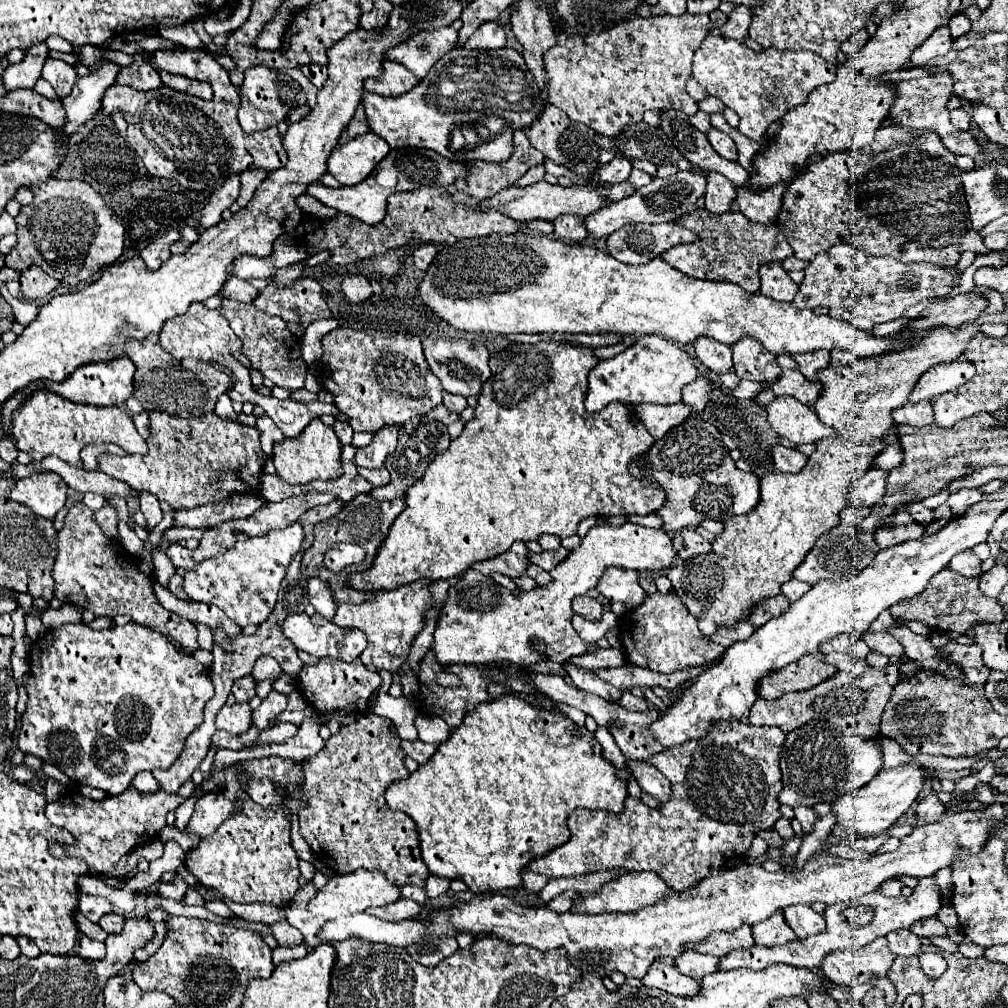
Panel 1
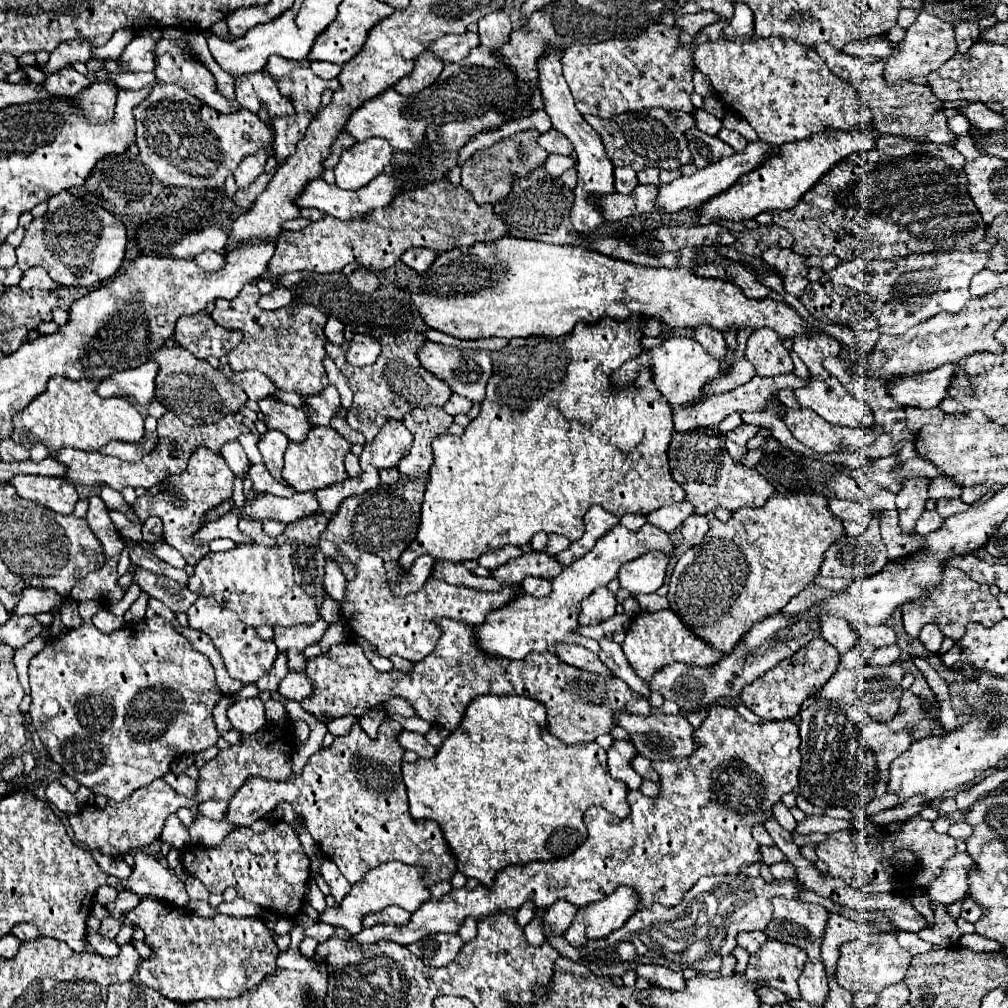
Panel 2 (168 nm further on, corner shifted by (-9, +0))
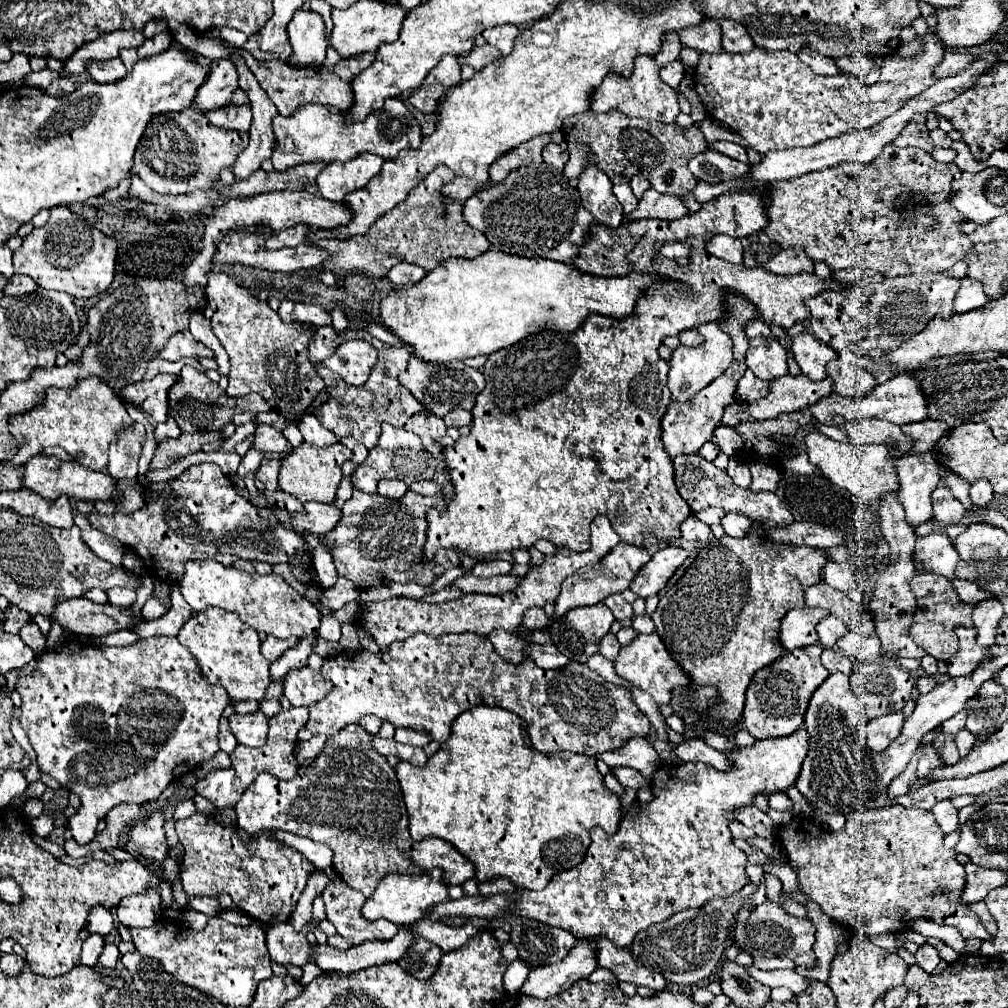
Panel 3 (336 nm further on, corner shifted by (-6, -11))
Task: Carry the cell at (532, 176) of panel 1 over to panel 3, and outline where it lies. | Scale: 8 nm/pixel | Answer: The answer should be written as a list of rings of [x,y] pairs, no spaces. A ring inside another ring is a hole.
[[[619,110],[605,114],[583,112],[563,120],[563,136],[569,150],[569,162],[563,170],[567,178],[577,178],[591,162],[603,170],[613,184],[629,182],[635,174],[645,176],[651,182],[651,188],[663,194],[687,194],[697,186],[697,178],[689,172],[687,162],[691,156],[701,154],[709,148],[703,132],[697,124],[681,130],[675,124],[651,122],[643,118],[629,118]]]

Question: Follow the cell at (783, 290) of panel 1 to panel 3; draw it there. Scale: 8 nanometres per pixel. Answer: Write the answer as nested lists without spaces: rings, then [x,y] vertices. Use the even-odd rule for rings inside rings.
[[[791,246],[775,254],[769,262],[763,264],[763,268],[773,274],[799,274],[799,272],[811,272],[813,262],[801,246]]]

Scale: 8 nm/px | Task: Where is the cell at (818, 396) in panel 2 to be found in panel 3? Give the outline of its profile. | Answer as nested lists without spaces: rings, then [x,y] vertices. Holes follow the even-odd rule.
[[[863,418],[863,420],[853,420],[843,426],[839,426],[853,444],[899,444],[899,452],[909,454],[913,448],[913,440],[901,432],[899,426],[885,422],[885,420],[875,420],[875,418]]]

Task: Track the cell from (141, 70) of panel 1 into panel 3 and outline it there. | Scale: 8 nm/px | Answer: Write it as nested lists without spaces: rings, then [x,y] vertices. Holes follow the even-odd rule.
[[[113,58],[113,60],[105,60],[105,62],[93,62],[87,66],[87,72],[91,74],[91,78],[95,82],[117,82],[121,78],[127,76],[125,64],[121,62],[121,58]]]

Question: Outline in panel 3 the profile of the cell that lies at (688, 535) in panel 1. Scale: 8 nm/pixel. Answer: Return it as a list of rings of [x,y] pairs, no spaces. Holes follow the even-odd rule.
[[[691,514],[683,524],[681,524],[681,536],[685,540],[707,540],[711,534],[711,528],[703,524],[695,514]]]

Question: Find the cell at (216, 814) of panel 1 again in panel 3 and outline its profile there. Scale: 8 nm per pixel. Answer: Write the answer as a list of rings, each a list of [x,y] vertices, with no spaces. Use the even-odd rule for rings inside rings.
[[[351,724],[343,728],[343,732],[331,736],[315,762],[309,768],[299,768],[295,778],[277,780],[275,776],[259,774],[255,782],[243,792],[241,800],[235,804],[239,828],[249,834],[255,834],[263,828],[285,830],[327,844],[335,852],[333,866],[339,878],[351,888],[363,892],[367,898],[375,892],[379,878],[387,874],[427,874],[437,866],[445,870],[445,884],[449,886],[461,886],[465,880],[475,878],[475,866],[471,866],[471,860],[467,860],[445,840],[433,838],[415,842],[409,836],[399,780],[395,776],[395,770],[387,764],[387,758],[373,750],[371,740],[373,736],[365,732],[365,728],[361,728],[359,724]]]

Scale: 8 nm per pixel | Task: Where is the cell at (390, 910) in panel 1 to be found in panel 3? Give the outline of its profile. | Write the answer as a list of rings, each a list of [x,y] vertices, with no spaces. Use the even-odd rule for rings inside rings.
[[[333,880],[325,888],[323,902],[327,908],[327,920],[337,928],[337,934],[349,938],[353,944],[391,940],[399,932],[399,928],[389,920],[365,920],[361,914],[365,896],[343,884],[343,880]]]

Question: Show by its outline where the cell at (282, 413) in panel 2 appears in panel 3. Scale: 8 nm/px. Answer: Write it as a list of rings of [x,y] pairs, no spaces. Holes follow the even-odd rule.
[[[257,424],[257,430],[253,432],[253,436],[255,436],[255,440],[253,440],[251,448],[255,448],[261,454],[287,452],[289,450],[289,444],[287,444],[285,436],[269,424]]]

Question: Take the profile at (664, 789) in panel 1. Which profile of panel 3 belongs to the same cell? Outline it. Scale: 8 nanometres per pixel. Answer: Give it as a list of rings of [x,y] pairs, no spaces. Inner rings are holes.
[[[611,768],[611,774],[619,780],[619,784],[623,784],[623,788],[625,788],[625,794],[623,794],[623,798],[621,798],[621,802],[623,802],[623,810],[631,804],[631,802],[635,802],[635,792],[641,788],[641,786],[647,786],[649,782],[637,772],[637,770],[633,770],[633,768]]]

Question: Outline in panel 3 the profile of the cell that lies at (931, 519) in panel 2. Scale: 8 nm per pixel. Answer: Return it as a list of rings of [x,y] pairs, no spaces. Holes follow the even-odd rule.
[[[931,532],[925,538],[917,538],[917,546],[913,552],[917,562],[923,562],[925,570],[947,580],[955,580],[955,570],[959,564],[959,554],[953,548],[951,540],[941,532]]]

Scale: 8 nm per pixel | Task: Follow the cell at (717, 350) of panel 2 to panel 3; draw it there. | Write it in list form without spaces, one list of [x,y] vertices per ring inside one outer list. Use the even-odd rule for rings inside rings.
[[[693,328],[693,330],[683,330],[679,334],[679,340],[681,340],[683,346],[697,346],[697,344],[703,342],[703,336]]]

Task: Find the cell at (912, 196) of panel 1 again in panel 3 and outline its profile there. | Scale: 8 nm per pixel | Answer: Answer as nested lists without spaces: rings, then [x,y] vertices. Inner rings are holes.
[[[887,144],[887,168],[883,168],[883,160],[877,156],[869,164],[841,162],[823,172],[809,172],[795,180],[767,184],[769,224],[765,234],[771,242],[781,244],[781,250],[799,244],[813,262],[823,260],[831,270],[859,266],[879,270],[883,276],[907,276],[931,270],[943,272],[957,260],[963,260],[973,246],[969,236],[961,230],[963,216],[947,202],[951,182],[959,176],[961,172],[953,162],[937,162],[921,148],[897,148]]]

